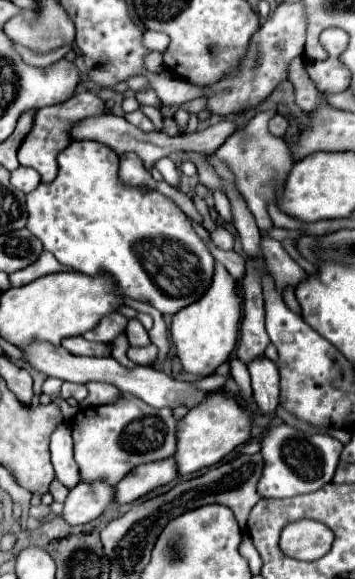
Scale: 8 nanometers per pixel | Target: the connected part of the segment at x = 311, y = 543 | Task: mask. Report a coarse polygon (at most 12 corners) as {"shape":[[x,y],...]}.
{"shape":[[302,519],[282,529],[288,557],[314,561],[330,551],[334,533]]}

